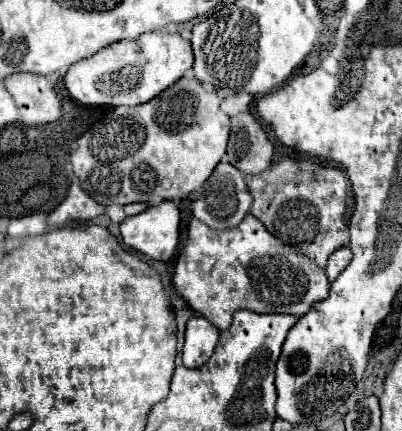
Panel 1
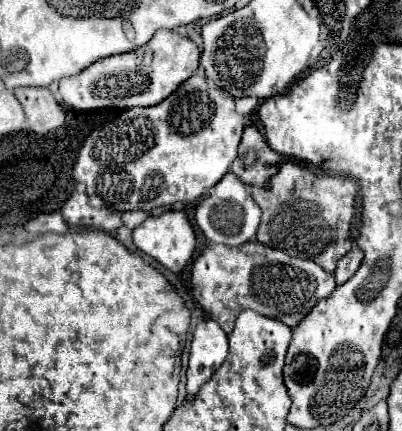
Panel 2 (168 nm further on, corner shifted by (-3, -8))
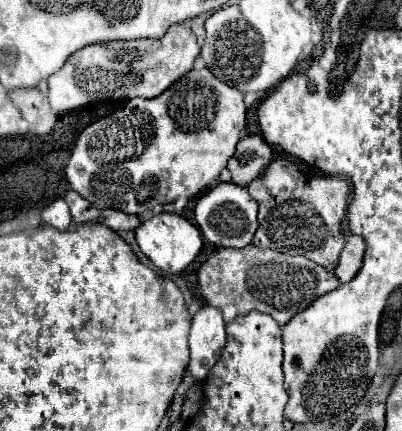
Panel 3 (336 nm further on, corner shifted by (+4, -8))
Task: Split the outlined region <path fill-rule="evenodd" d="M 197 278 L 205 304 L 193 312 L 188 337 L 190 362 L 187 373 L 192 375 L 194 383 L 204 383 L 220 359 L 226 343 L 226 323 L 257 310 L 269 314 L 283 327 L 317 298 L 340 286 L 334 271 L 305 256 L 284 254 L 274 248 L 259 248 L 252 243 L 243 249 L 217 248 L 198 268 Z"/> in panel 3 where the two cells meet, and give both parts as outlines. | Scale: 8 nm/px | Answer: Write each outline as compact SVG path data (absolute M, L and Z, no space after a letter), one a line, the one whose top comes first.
M249 244L243 249L217 248L198 268L198 287L206 305L216 306L226 323L257 310L273 317L283 327L317 298L340 286L334 271L302 255L289 255L274 248Z
M202 305L200 309L192 314L192 323L188 337L190 349L190 362L187 373L192 375L194 383L204 383L209 371L212 371L213 365L220 359L221 351L226 343L226 322L223 319L222 312L216 306Z

